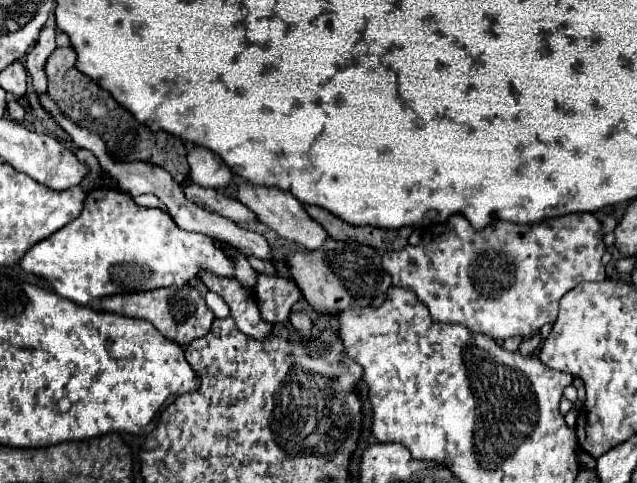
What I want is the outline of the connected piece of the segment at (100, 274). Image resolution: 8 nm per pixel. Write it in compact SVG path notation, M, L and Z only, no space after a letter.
M92 189L86 197L82 215L54 235L32 245L30 251L26 251L26 255L20 259L20 267L28 273L44 277L58 295L80 305L94 305L98 299L116 293L136 293L156 287L186 285L192 279L198 279L200 267L216 275L234 275L232 261L218 245L214 245L212 239L200 233L180 231L166 211L140 207L130 195L114 189Z

